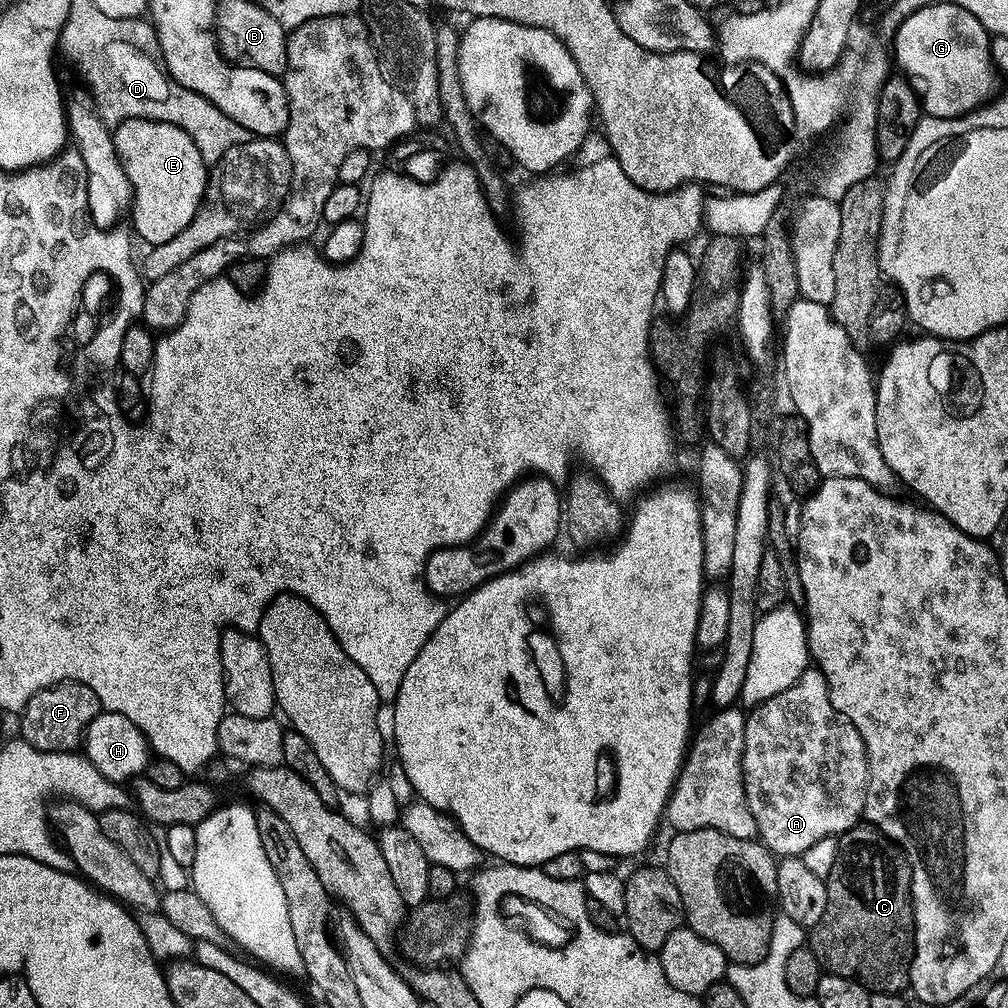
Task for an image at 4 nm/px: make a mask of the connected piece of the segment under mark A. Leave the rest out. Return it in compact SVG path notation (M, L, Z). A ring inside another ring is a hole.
M809 666L805 668L804 673L802 673L790 687L786 690L782 690L782 694L774 694L774 698L770 698L766 702L755 705L755 707L747 713L744 721L743 766L744 789L746 790L748 805L754 814L756 831L759 839L777 857L803 857L804 852L810 850L810 846L814 846L814 842L818 842L818 838L826 838L827 836L839 837L840 833L848 832L851 828L855 828L861 823L864 814L866 794L868 793L868 759L866 758L866 750L864 749L864 743L856 727L854 727L842 713L838 710L834 710L834 706L830 702L830 694L828 693L828 683L820 672L819 667Z

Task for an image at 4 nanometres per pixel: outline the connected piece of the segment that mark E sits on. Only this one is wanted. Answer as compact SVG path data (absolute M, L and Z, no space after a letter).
M130 118L126 122L115 125L114 137L117 154L132 183L133 198L130 219L132 218L132 224L136 227L137 234L145 240L145 245L148 246L170 242L170 238L174 238L174 234L186 230L186 226L200 208L200 202L204 198L204 189L208 187L209 165L205 164L198 146L194 146L190 134L186 134L186 130L173 124Z

